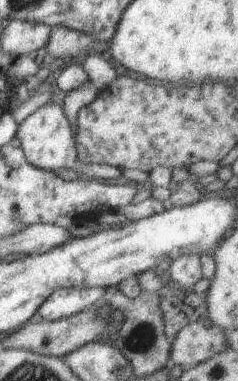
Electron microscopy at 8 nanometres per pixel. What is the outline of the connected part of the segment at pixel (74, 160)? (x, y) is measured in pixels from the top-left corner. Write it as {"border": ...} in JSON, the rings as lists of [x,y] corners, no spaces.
{"border":[[[51,101],[45,103],[18,125],[16,137],[20,140],[26,160],[32,166],[42,168],[42,170],[50,170],[50,172],[57,173],[62,168],[70,168],[70,170],[75,170],[85,178],[115,182],[122,181],[121,168],[105,165],[104,163],[84,164],[78,160],[75,132],[72,130],[69,120],[64,114],[62,103],[56,103],[54,104]]]}

